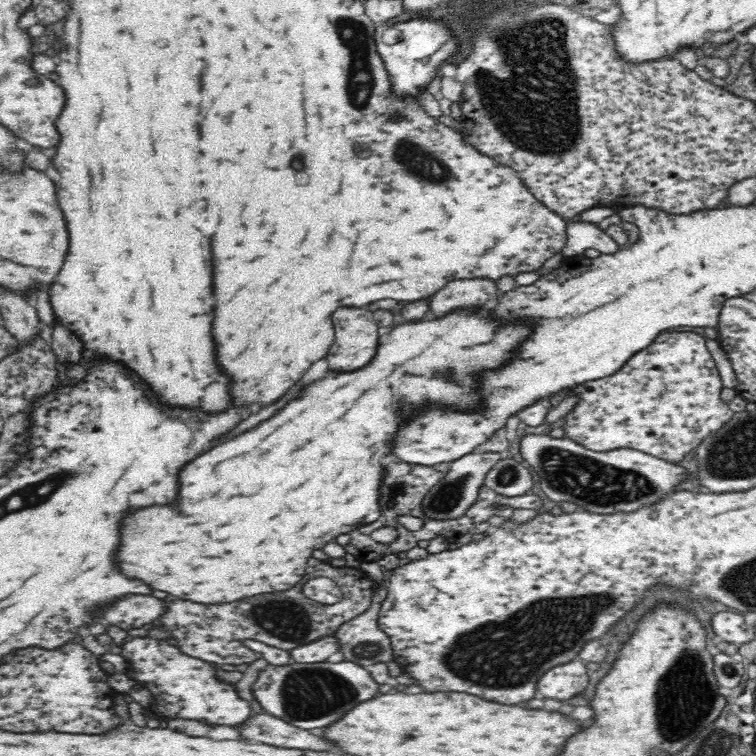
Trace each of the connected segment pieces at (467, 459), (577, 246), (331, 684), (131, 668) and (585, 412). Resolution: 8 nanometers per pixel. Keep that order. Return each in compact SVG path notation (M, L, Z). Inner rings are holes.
M484 452L483 454L466 454L466 456L453 461L450 464L450 470L436 484L432 485L426 496L422 498L420 507L422 507L424 519L443 521L464 516L466 511L477 502L479 490L484 486L488 472L502 458L499 452Z
M566 219L566 246L562 250L564 256L582 254L582 250L600 250L604 254L612 254L619 244L597 224L583 220Z
M291 662L289 665L268 664L262 668L252 684L252 694L268 714L282 718L284 722L298 728L310 730L336 722L360 702L374 698L378 694L378 688L380 686L372 680L367 667L355 662Z
M134 637L131 641L121 645L120 655L125 658L127 675L134 679L137 686L148 689L155 698L160 698L156 704L162 706L158 708L164 718L190 718L190 720L198 720L204 724L226 724L226 726L236 726L242 724L250 718L250 704L246 700L242 700L234 686L224 683L217 676L218 666L209 662L204 662L198 658L190 658L186 654L182 654L176 646L168 646L168 644L160 644L158 640L152 640L150 637Z
M692 331L662 332L650 346L632 354L626 364L614 374L569 388L566 397L576 397L578 402L563 418L564 425L561 429L564 430L565 437L596 452L630 448L679 464L702 441L716 436L735 414L720 397L723 382L708 350L707 339Z

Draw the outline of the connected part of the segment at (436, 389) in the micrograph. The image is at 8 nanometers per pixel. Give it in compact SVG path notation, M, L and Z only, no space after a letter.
M454 310L452 314L446 314L444 318L436 320L420 320L420 322L408 322L402 326L396 326L392 332L382 334L378 342L378 352L372 362L352 374L336 374L332 370L326 372L324 378L314 380L302 390L302 398L292 402L290 406L284 406L276 416L270 420L264 420L260 426L254 430L240 434L210 452L198 456L192 460L184 470L180 472L180 500L178 504L172 506L150 506L144 510L132 512L124 520L122 528L122 546L118 552L118 566L128 578L138 578L150 584L154 590L164 590L176 598L200 602L200 604L220 604L220 602L234 602L240 598L256 596L256 594L268 594L268 592L280 592L296 586L304 574L304 566L308 558L312 556L314 550L322 550L324 544L334 540L340 534L348 534L350 530L356 530L359 526L364 526L378 520L381 515L381 508L378 506L380 498L380 484L384 480L384 464L380 462L386 458L392 450L392 442L396 438L400 422L410 420L410 416L416 416L418 410L424 408L424 404L444 404L452 410L464 410L464 412L474 412L480 408L480 396L476 396L478 388L478 378L486 370L496 370L504 366L506 362L512 362L516 356L516 348L532 334L530 320L524 322L508 322L502 324L500 320L492 320L488 314L482 314L482 310Z

